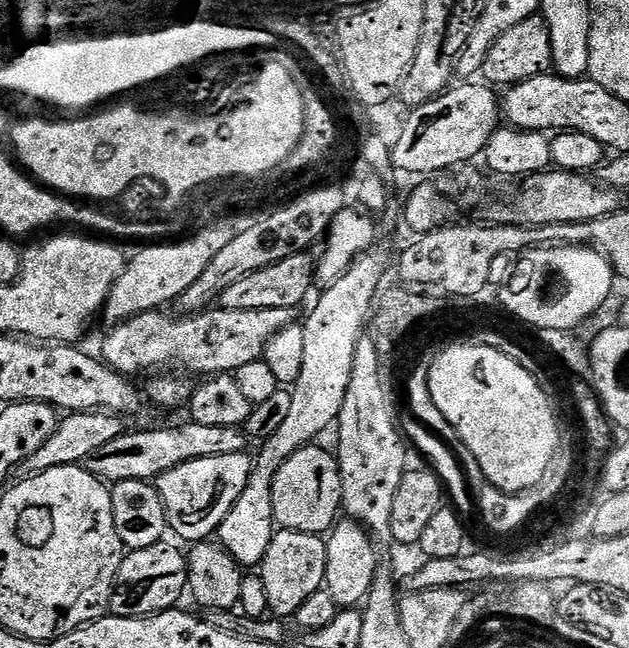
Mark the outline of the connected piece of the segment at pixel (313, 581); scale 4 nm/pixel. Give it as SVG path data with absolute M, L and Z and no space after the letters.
M289 528L273 531L270 546L258 565L258 574L266 586L268 612L273 617L295 617L298 606L302 606L310 594L324 588L327 549L325 537L315 532L299 532Z

